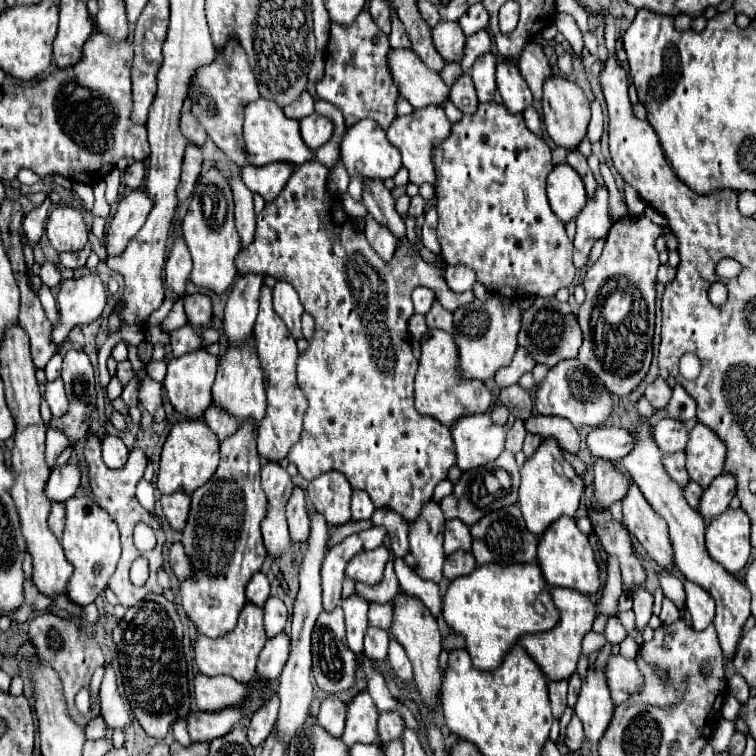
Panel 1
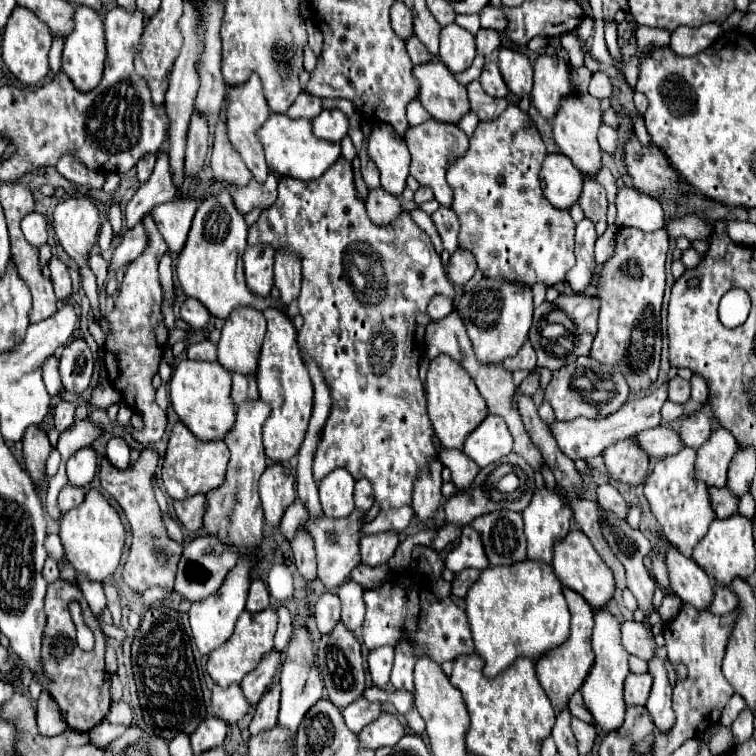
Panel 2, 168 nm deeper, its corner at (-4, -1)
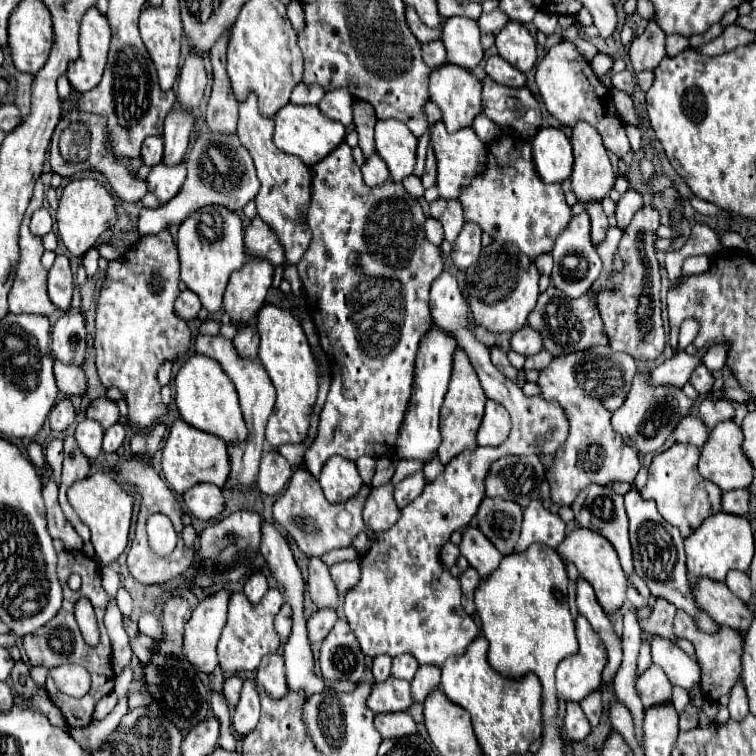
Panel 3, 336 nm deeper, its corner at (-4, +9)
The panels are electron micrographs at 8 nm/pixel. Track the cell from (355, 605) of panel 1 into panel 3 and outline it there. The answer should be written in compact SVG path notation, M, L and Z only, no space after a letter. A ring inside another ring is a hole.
M360 560L336 562L330 566L330 574L336 584L338 594L344 596L346 590L350 590L350 586L354 586L354 582L358 582L358 578L360 578Z

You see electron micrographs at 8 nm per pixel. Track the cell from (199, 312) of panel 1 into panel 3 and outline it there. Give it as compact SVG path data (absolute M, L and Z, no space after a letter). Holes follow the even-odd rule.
M192 290L180 292L180 296L178 296L176 302L174 302L174 312L176 312L176 316L182 318L182 320L186 320L186 322L188 322L188 320L194 320L194 318L198 316L200 308L202 308L200 298L198 298Z

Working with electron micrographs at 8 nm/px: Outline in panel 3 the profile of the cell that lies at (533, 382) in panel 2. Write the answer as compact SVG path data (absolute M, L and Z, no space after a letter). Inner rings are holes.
M540 350L538 354L534 354L534 356L528 356L526 358L526 370L544 370L550 362L552 362L552 354L548 352L548 350Z

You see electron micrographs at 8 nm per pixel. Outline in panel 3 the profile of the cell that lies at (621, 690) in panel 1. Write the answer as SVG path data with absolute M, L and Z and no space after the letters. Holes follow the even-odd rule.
M654 664L636 680L636 690L646 710L656 704L660 706L672 702L672 684L668 682L666 674Z

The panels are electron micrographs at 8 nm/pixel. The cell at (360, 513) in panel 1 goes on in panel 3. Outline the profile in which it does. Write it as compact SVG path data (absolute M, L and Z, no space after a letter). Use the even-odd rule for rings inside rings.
M362 456L362 458L356 460L356 466L358 466L358 472L360 472L362 480L364 480L366 484L370 484L370 482L372 482L372 476L374 476L374 458Z

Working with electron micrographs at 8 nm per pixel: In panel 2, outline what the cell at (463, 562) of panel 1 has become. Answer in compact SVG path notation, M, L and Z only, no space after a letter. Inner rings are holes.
M464 568L464 570L456 572L454 580L450 582L450 586L452 586L452 594L454 594L456 598L466 596L466 592L468 592L470 584L474 584L474 580L476 580L478 576L480 576L480 572L478 572L478 570L474 570L474 568Z

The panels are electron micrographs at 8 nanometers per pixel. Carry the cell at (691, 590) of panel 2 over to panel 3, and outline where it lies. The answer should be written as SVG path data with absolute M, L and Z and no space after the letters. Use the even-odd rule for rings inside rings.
M698 580L698 584L692 588L694 598L698 604L702 604L702 610L706 610L718 624L730 626L736 632L744 634L746 628L750 628L754 620L754 612L734 596L724 582L712 582L712 580Z

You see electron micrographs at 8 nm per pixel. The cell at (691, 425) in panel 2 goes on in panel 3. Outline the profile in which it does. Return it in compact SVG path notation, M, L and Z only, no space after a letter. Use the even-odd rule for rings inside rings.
M704 398L698 404L698 416L702 418L702 422L706 422L706 426L714 428L718 422L734 418L734 404L726 398L722 398L722 400Z

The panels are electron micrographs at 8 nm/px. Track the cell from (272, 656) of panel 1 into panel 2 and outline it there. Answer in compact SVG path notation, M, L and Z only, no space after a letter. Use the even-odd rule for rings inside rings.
M274 650L274 652L268 652L268 654L260 660L260 664L258 664L258 668L256 668L254 672L248 672L248 674L244 676L244 680L242 680L242 690L246 692L246 698L250 698L252 706L258 704L260 696L262 696L262 694L266 692L266 688L274 682L280 666L282 666L282 654L280 654L278 650Z

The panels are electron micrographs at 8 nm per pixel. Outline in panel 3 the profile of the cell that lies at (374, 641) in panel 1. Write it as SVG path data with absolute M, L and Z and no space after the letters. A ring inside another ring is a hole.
M386 654L374 658L374 664L372 664L374 682L384 682L390 676L390 664L392 664L392 658L386 656Z

